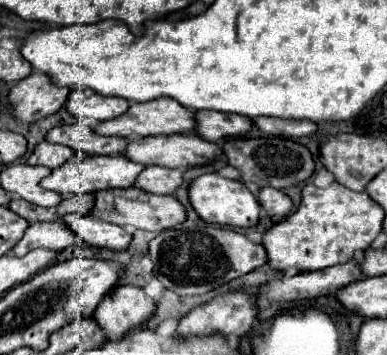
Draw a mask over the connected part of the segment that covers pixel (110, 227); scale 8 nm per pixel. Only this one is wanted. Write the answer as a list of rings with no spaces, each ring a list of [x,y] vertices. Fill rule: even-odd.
[[[68,214],[64,216],[64,222],[76,232],[78,238],[96,248],[126,250],[132,240],[132,234],[126,232],[122,226],[110,222],[94,222],[92,218],[82,214]]]

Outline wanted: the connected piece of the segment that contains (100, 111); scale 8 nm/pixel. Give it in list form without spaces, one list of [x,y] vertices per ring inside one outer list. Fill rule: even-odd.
[[[76,88],[72,90],[66,106],[78,120],[104,122],[122,116],[130,108],[130,102],[114,96],[102,96],[90,88]]]

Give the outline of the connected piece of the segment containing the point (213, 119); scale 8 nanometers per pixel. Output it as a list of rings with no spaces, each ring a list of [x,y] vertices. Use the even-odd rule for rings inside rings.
[[[196,112],[196,122],[198,136],[202,136],[204,140],[214,138],[212,142],[226,136],[244,136],[254,126],[250,118],[230,112]]]

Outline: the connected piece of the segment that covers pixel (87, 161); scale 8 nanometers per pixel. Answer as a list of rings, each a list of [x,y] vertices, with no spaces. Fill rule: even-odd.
[[[102,154],[102,156],[88,156],[80,160],[80,156],[72,156],[66,164],[58,166],[52,170],[48,178],[42,180],[42,186],[60,194],[88,194],[88,192],[98,192],[106,188],[128,188],[136,182],[138,174],[144,170],[144,164],[132,162],[124,154]]]

